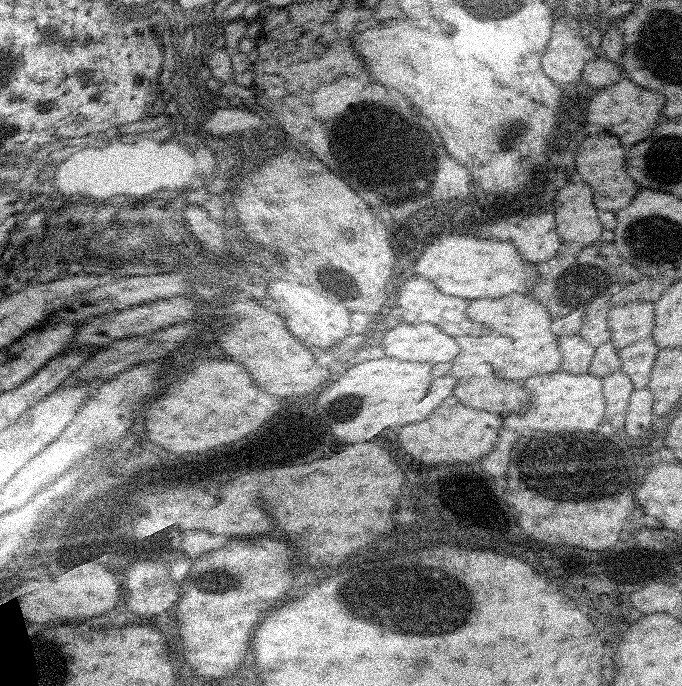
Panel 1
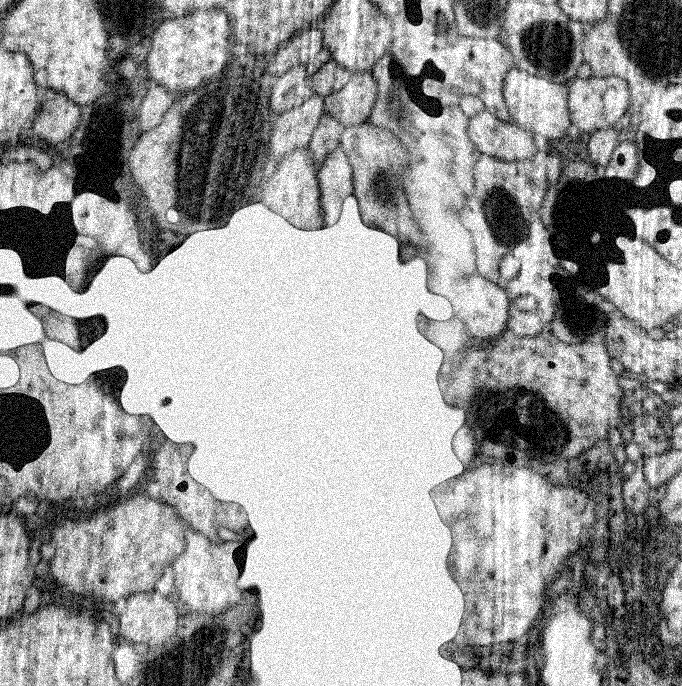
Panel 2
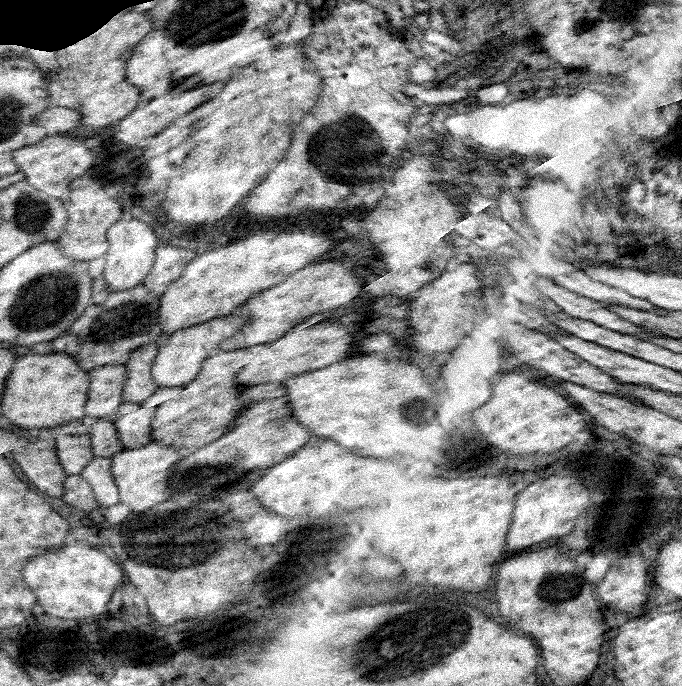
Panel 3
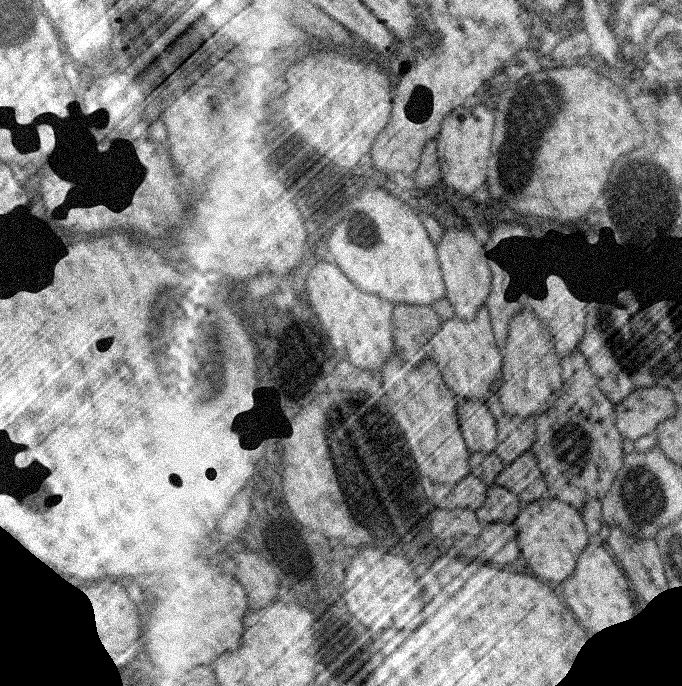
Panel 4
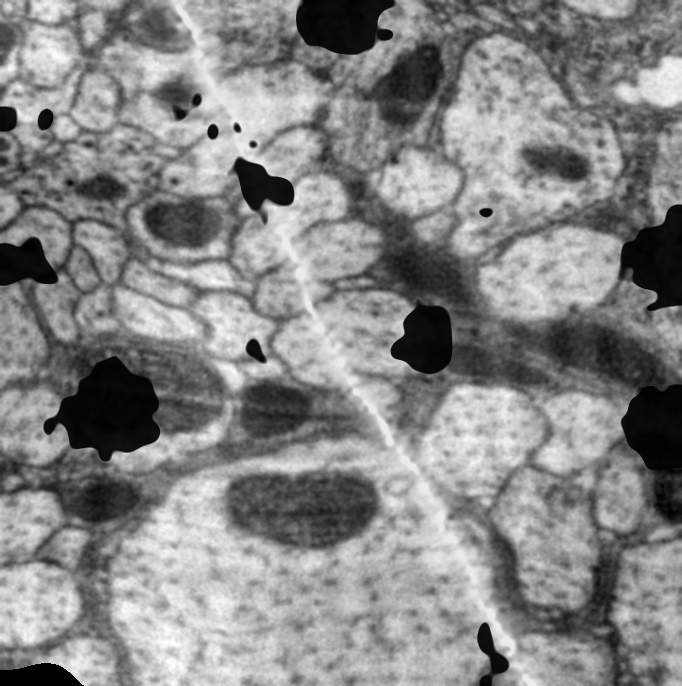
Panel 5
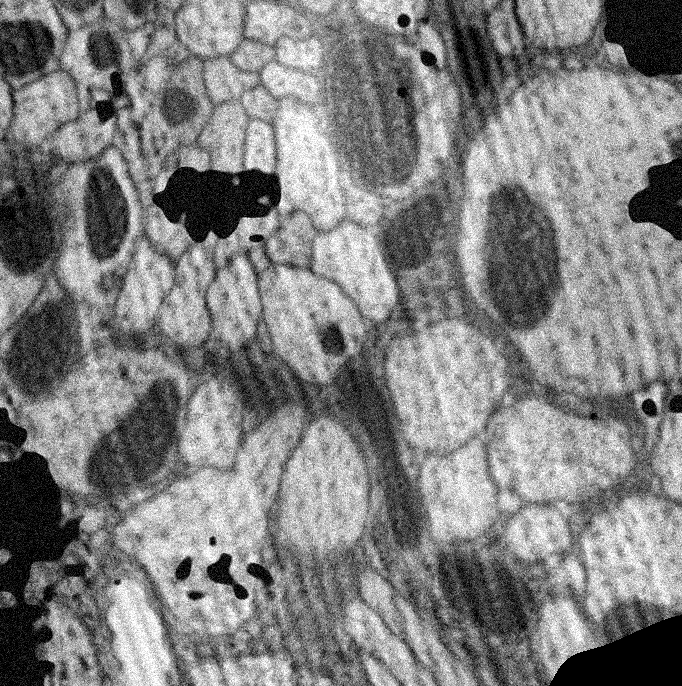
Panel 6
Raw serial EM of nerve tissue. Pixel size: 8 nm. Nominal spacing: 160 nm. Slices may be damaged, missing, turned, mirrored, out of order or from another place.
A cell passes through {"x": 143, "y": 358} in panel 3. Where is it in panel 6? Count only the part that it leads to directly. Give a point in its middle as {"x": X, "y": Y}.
{"x": 224, "y": 134}

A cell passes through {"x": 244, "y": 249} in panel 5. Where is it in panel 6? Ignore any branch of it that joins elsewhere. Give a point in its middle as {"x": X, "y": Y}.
{"x": 246, "y": 222}

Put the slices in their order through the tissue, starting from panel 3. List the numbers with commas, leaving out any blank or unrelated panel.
3, 1, 4, 6, 2, 5

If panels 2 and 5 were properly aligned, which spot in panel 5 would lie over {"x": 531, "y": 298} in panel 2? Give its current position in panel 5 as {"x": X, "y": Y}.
{"x": 280, "y": 104}

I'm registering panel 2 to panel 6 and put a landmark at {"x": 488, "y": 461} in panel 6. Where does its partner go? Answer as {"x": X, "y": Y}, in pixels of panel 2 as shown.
{"x": 177, "y": 532}

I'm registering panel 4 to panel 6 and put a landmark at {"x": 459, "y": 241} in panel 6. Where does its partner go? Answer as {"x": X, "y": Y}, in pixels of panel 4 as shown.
{"x": 257, "y": 342}

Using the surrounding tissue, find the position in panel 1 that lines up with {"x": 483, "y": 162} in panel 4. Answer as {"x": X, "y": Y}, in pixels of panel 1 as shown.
{"x": 315, "y": 294}

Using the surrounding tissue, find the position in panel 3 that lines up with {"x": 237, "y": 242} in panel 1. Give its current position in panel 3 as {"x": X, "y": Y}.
{"x": 499, "y": 217}

